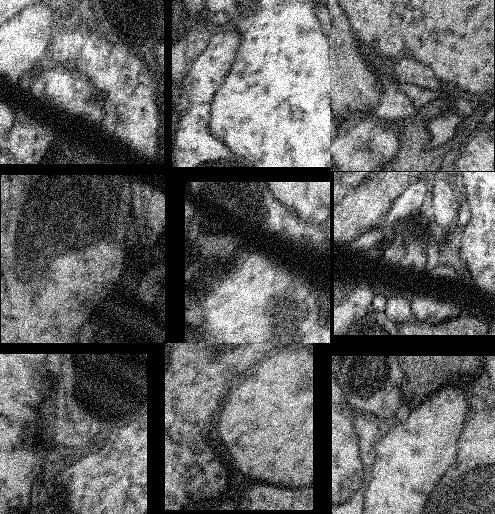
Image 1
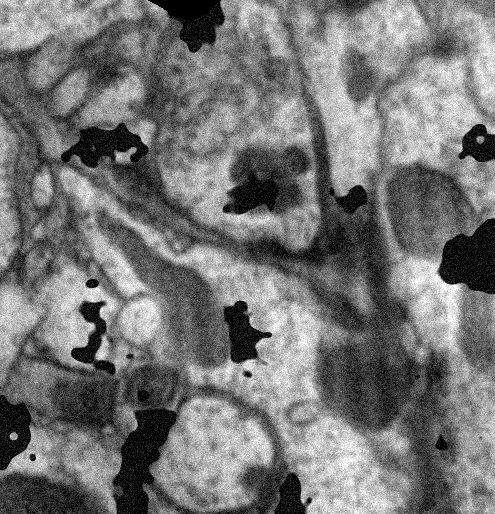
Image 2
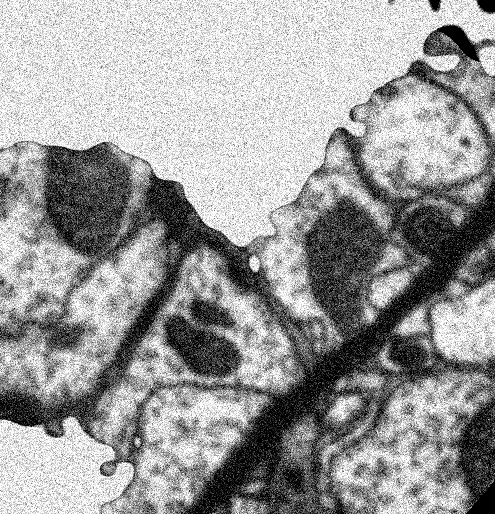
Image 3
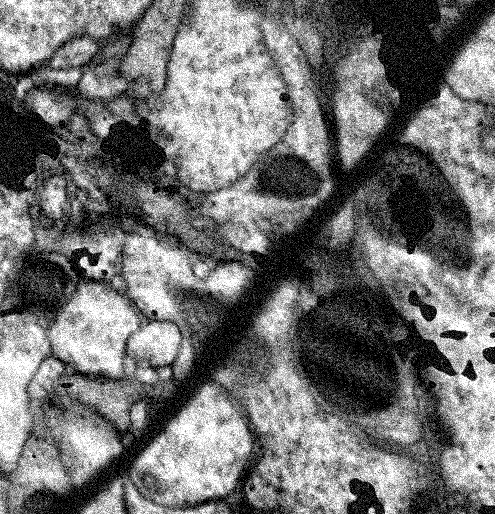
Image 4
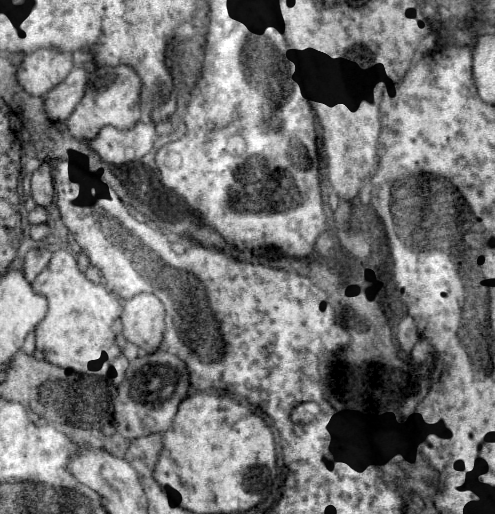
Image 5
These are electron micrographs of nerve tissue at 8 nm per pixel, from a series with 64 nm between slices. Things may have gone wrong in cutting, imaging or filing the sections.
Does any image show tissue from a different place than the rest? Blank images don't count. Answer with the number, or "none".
none

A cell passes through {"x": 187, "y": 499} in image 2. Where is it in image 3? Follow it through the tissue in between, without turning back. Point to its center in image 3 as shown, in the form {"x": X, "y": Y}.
{"x": 410, "y": 132}

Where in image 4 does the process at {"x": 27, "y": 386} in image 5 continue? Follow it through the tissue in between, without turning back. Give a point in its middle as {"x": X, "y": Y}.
{"x": 113, "y": 397}

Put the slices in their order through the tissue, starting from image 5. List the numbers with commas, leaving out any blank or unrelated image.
5, 2, 3, 1, 4

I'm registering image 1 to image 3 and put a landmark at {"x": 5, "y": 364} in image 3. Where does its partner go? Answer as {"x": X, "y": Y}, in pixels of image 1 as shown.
{"x": 89, "y": 50}

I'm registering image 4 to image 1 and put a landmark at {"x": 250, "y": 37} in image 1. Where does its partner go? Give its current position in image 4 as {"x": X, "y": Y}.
{"x": 246, "y": 24}

